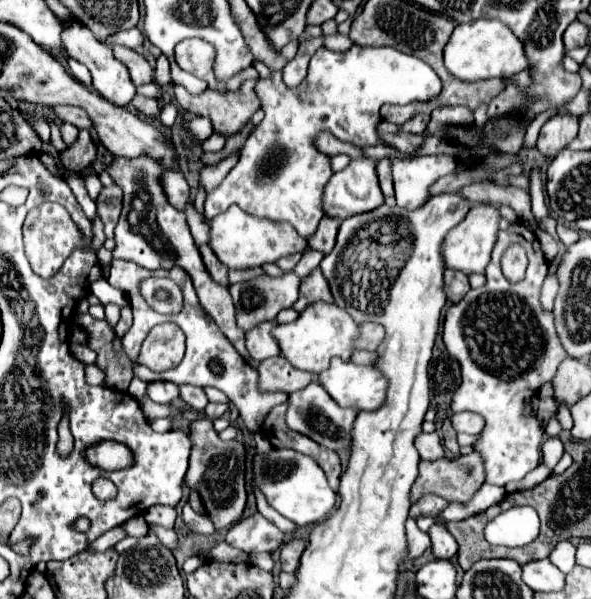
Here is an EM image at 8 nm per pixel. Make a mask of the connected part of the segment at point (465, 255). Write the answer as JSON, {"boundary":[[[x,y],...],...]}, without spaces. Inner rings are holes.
{"boundary":[[[475,204],[469,210],[469,214],[465,216],[465,220],[461,224],[457,224],[457,228],[453,228],[449,232],[449,236],[445,236],[445,266],[453,268],[453,270],[461,270],[465,274],[471,274],[471,272],[483,274],[487,264],[491,262],[491,252],[497,242],[499,222],[501,222],[501,214],[499,214],[497,206]]]}

